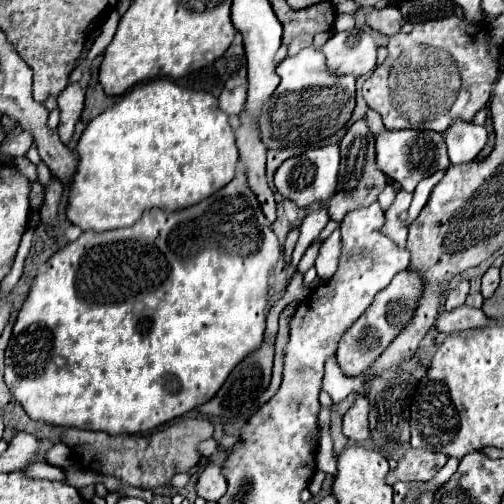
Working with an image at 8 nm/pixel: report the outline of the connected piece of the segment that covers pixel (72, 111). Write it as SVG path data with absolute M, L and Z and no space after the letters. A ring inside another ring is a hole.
M78 82L68 84L66 90L58 96L58 108L60 108L60 124L58 124L58 134L64 144L70 142L74 124L82 114L84 108L84 90L80 88Z

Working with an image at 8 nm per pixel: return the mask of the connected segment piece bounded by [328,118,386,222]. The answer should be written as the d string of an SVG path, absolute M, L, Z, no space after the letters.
M364 118L356 120L344 134L344 138L340 140L340 172L338 172L338 194L332 196L332 200L328 202L328 214L330 220L340 222L350 210L362 208L362 206L370 206L372 202L376 202L378 194L384 190L386 186L386 176L382 170L378 170L376 166L376 156L374 156L374 136L368 130L368 124Z

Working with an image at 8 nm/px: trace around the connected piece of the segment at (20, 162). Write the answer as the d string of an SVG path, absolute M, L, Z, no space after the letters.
M16 157L14 163L21 174L25 175L30 182L38 181L36 165L31 163L26 157Z

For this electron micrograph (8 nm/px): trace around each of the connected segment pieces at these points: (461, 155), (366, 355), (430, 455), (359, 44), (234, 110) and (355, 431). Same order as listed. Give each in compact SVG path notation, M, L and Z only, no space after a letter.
M454 120L452 126L444 132L450 164L472 162L480 150L486 146L488 132L484 126L466 120Z
M406 268L406 270L398 272L398 276L394 276L394 280L382 292L378 292L374 302L344 332L344 336L340 340L336 358L346 376L358 376L366 368L370 368L370 364L376 362L376 358L388 348L388 344L394 340L394 336L398 336L398 332L402 332L402 328L406 324L410 324L410 316L414 314L414 308L418 308L418 300L422 298L422 288L424 288L422 276L418 276L418 272L410 272L410 268Z
M408 448L404 458L398 462L398 468L392 470L386 480L388 480L388 484L394 484L398 480L402 480L402 482L432 480L446 462L448 462L448 456L444 456L444 454Z
M336 32L324 46L326 68L336 76L362 76L376 66L376 42L368 32Z
M238 86L234 90L222 90L220 94L220 110L226 114L240 114L246 104L246 86Z
M358 396L358 400L354 400L354 404L348 408L348 412L342 418L342 432L346 438L354 442L364 442L370 438L368 412L370 412L370 402L364 396Z

